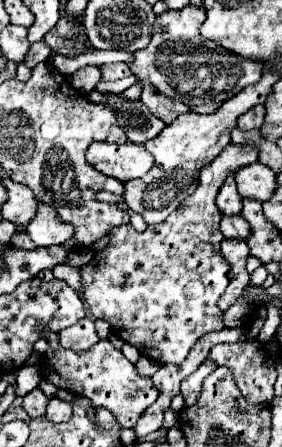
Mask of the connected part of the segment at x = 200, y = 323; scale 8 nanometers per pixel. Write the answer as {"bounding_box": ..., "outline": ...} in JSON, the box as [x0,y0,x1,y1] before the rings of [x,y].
{"bounding_box":[81,143,259,363],"outline":[[[231,143],[219,157],[199,171],[199,185],[191,197],[187,197],[177,211],[173,211],[163,223],[149,225],[143,233],[137,233],[131,225],[119,225],[107,231],[107,247],[93,255],[93,259],[81,267],[83,299],[89,303],[93,317],[101,317],[111,323],[113,333],[123,341],[135,345],[141,353],[157,363],[181,363],[191,347],[205,333],[223,329],[223,313],[217,307],[217,299],[223,295],[229,283],[229,265],[221,259],[219,243],[223,235],[219,231],[221,213],[217,211],[215,197],[229,173],[239,171],[245,165],[255,163],[259,149],[253,143]]]}

